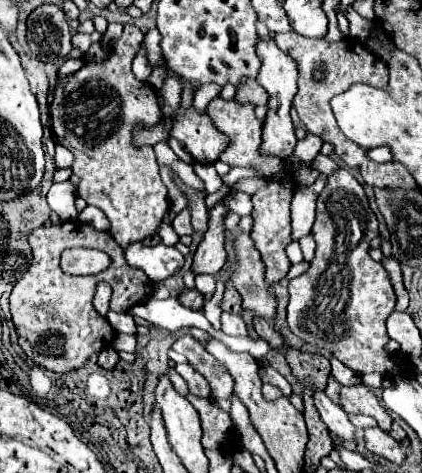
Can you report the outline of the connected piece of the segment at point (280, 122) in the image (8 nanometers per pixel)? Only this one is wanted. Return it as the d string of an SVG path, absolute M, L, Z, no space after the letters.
M261 39L257 45L257 53L261 55L261 71L257 75L257 81L267 89L269 93L269 113L263 121L263 143L261 143L261 155L273 155L279 159L285 159L293 153L293 147L297 143L295 137L295 127L291 123L291 105L293 105L293 97L297 93L297 65L287 59L287 55L283 51L277 51L277 45L271 39Z

